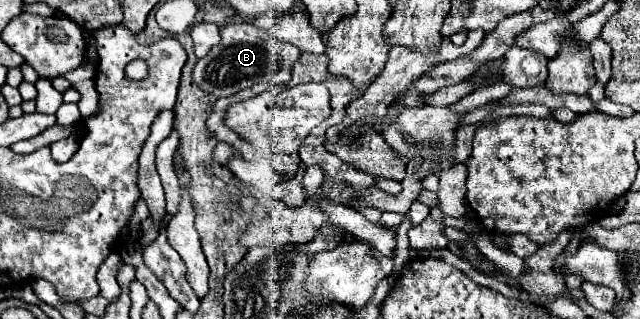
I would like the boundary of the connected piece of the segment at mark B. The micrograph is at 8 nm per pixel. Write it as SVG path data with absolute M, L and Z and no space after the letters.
M252 23L226 25L220 35L222 41L206 57L198 59L192 71L194 83L214 97L230 97L262 81L272 85L284 85L292 79L292 67L302 55L298 47L270 37L266 31L256 29Z

